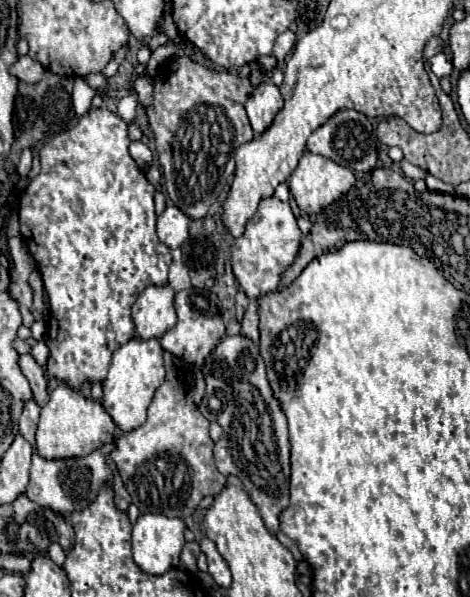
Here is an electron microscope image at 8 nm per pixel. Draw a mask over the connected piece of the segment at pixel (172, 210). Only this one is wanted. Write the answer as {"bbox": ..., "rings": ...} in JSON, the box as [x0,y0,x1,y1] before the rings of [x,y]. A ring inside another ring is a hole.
{"bbox":[157,206,189,250],"rings":[[[167,206],[157,218],[157,236],[171,250],[179,248],[189,236],[189,218],[177,206]]]}

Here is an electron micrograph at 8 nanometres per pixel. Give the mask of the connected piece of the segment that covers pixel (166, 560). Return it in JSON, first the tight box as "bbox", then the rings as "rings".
{"bbox":[133,514,185,576],"rings":[[[141,514],[133,526],[133,560],[135,564],[153,576],[165,574],[179,566],[179,554],[185,544],[185,524],[179,518],[167,518],[163,514]]]}

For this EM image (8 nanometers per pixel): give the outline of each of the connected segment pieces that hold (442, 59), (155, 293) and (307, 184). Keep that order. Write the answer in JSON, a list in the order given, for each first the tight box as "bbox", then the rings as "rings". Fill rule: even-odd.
[{"bbox":[429,54,453,78],"rings":[[[435,54],[431,60],[429,60],[429,66],[431,66],[431,70],[433,70],[433,74],[437,76],[437,78],[443,78],[443,76],[451,76],[451,72],[453,72],[453,64],[451,64],[451,56],[447,56],[447,54]]]},{"bbox":[133,286,177,338],"rings":[[[147,286],[133,304],[133,322],[139,338],[161,338],[177,322],[173,306],[175,290],[165,286]]]},{"bbox":[287,152,355,214],"rings":[[[305,152],[303,158],[299,160],[299,166],[289,176],[287,182],[289,182],[289,190],[291,190],[297,206],[307,214],[319,214],[323,208],[327,208],[329,204],[339,200],[345,192],[349,192],[355,186],[355,174],[349,168],[339,166],[337,162],[333,162],[329,158]]]}]

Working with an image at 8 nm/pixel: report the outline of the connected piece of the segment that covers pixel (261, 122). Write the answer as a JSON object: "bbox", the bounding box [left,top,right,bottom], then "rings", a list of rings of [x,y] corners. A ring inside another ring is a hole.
{"bbox":[245,82,283,136],"rings":[[[261,82],[247,100],[245,108],[255,136],[261,136],[261,132],[265,132],[271,126],[273,118],[283,108],[283,98],[279,94],[279,88],[273,86],[271,82]]]}

